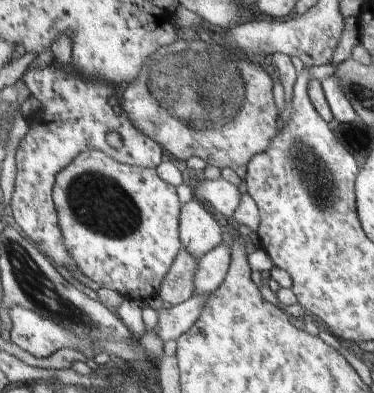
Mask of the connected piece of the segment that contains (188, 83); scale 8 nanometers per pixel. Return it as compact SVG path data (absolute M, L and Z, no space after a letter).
M180 38L172 46L164 47L159 50L155 56L147 62L143 74L138 81L128 85L123 92L124 102L122 103L122 112L128 115L129 119L134 121L134 126L143 131L149 137L155 138L168 153L184 165L186 160L192 156L201 157L207 164L217 166L222 171L227 168L234 169L244 180L248 176L249 166L259 154L268 152L272 140L276 134L276 124L278 124L278 112L274 106L274 96L272 96L272 78L268 76L268 69L255 64L247 55L232 54L232 50L226 50L219 44L210 45L201 39L198 41L185 41Z

